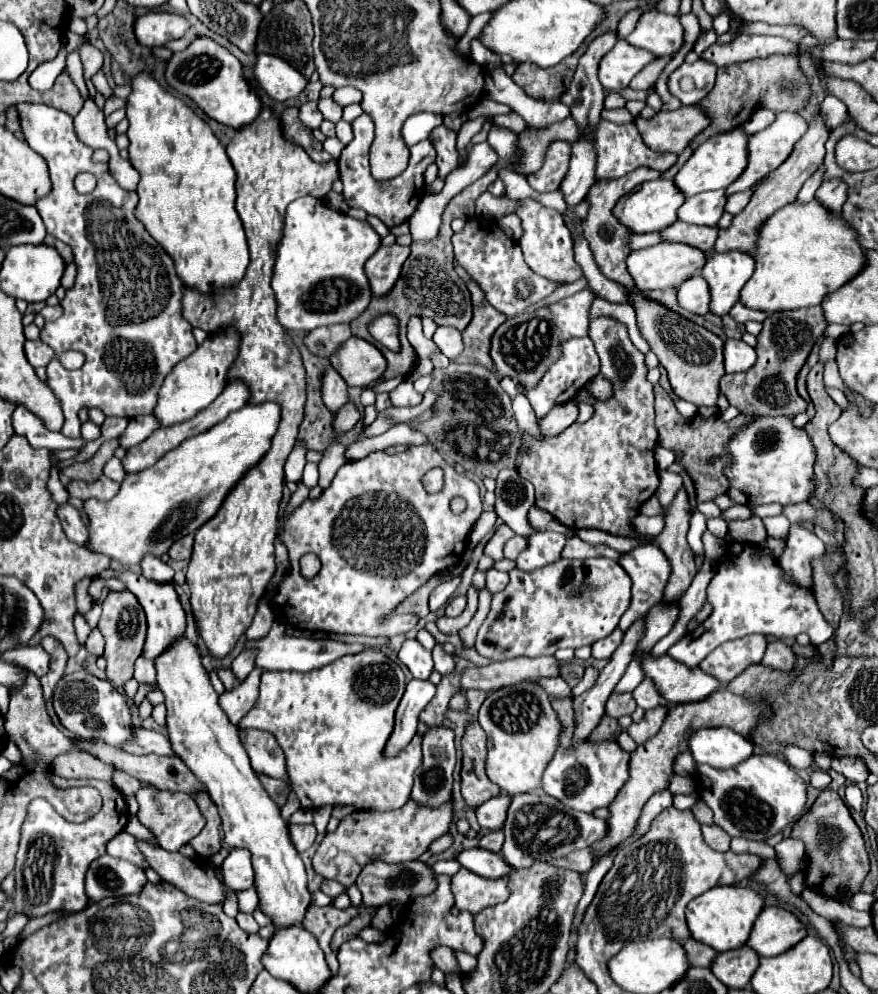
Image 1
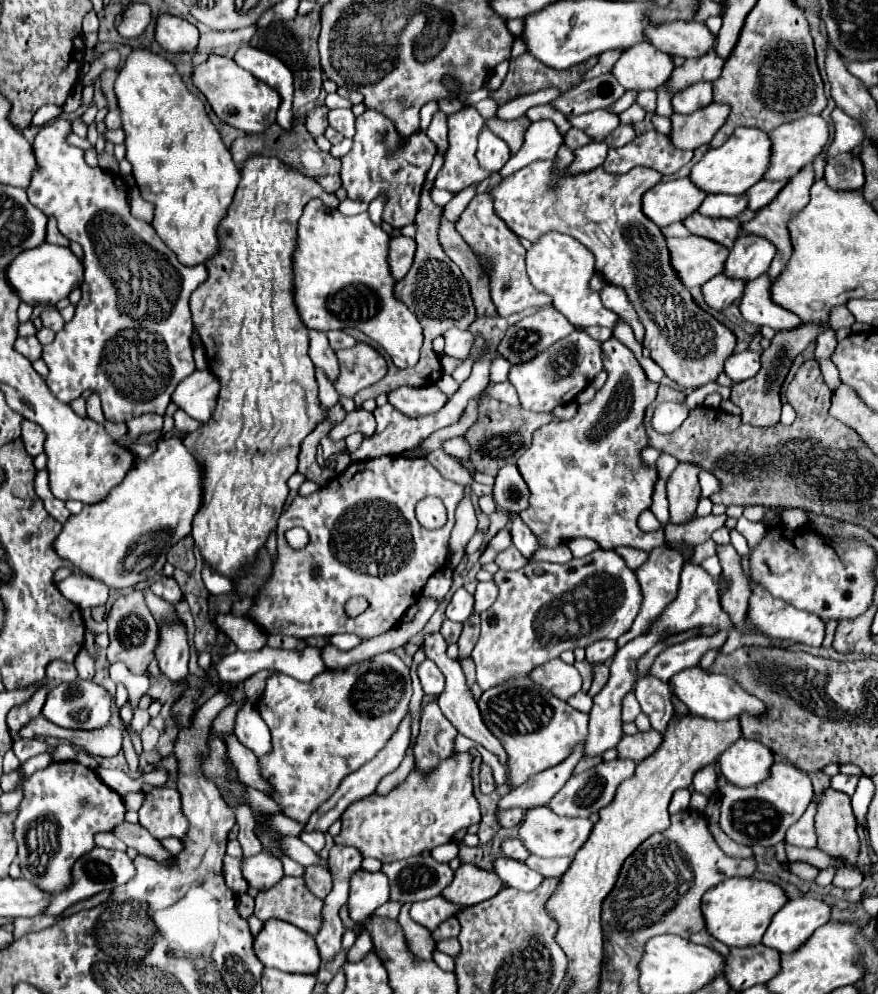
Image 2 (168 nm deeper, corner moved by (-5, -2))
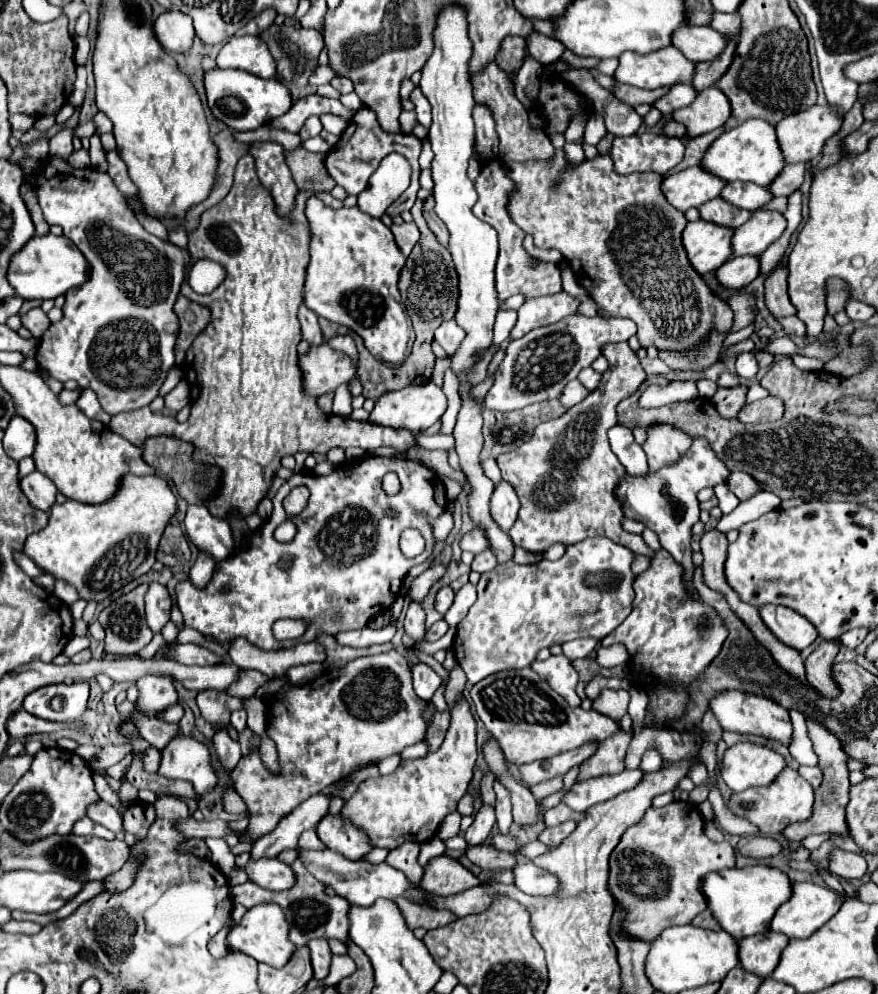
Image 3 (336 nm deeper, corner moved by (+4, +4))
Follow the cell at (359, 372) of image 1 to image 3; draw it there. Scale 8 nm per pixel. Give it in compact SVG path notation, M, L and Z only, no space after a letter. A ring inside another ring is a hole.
M328 344L310 346L304 356L298 356L298 366L304 390L316 398L326 392L334 392L356 374L350 358L338 350L332 350Z

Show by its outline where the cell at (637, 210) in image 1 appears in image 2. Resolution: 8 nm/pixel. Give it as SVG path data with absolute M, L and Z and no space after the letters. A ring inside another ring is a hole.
M689 178L659 182L643 194L643 214L663 228L693 214L705 196L707 194L699 192Z

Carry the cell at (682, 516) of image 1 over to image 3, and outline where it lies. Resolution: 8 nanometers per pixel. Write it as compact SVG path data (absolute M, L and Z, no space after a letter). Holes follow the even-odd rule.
M652 424L646 432L648 436L642 448L648 456L650 468L662 468L662 464L678 460L678 456L684 456L692 444L690 436L672 424Z

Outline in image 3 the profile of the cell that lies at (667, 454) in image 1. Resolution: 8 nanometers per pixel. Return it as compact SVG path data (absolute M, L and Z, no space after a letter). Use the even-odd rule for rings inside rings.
M614 424L608 430L608 438L610 438L610 446L612 452L618 456L618 460L624 464L624 468L628 472L646 472L648 470L648 462L646 462L646 454L642 450L640 444L636 444L632 430L622 426L622 424Z

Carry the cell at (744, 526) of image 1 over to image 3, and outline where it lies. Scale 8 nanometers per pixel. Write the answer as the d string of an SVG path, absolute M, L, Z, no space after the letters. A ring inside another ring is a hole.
M732 472L732 474L730 474L730 480L728 480L728 488L730 488L730 492L736 494L736 498L738 498L740 502L752 498L756 492L762 490L760 482L756 482L756 480L754 480L750 474L746 474L746 472Z

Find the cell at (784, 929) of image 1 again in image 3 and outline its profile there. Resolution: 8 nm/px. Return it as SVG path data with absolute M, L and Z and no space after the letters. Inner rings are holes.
M796 882L792 898L776 910L770 928L774 932L786 934L788 938L808 938L818 928L822 928L840 910L842 902L844 902L842 894L838 894L838 892L834 892L826 886L820 886L820 884L814 884L814 882Z

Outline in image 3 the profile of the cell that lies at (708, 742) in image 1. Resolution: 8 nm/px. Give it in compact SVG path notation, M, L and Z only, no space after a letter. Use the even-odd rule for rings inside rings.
M740 742L726 750L720 774L734 792L768 786L786 768L784 758L768 746Z

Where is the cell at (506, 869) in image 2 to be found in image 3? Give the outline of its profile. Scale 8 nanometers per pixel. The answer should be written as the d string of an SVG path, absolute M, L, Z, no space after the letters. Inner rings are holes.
M534 862L528 864L520 864L514 868L514 884L526 892L526 894L534 894L534 896L550 896L558 892L558 878L542 868L538 868Z

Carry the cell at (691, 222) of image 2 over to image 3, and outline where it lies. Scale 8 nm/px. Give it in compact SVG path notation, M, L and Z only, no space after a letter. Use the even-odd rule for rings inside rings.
M714 198L706 204L702 204L698 210L700 210L702 220L708 220L708 222L714 222L720 226L728 226L728 228L742 226L752 214L750 210L738 208L738 206L734 206L726 200L720 200L720 198Z

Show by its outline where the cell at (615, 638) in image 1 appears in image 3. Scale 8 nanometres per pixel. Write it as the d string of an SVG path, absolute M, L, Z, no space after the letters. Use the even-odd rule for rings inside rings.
M582 638L582 640L574 640L574 642L564 642L562 644L562 654L568 660L578 660L578 658L586 658L590 656L598 646L598 640L590 640L590 638Z

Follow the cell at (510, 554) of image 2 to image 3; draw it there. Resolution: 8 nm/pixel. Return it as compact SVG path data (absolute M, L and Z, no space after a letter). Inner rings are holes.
M484 550L482 554L478 554L470 566L474 572L490 572L492 568L496 568L496 560L494 560L494 554L490 550Z

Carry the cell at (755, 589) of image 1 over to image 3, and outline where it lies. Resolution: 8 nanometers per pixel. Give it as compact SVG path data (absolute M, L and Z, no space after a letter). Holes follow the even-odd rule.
M766 606L760 610L760 616L782 644L798 652L808 648L818 638L818 630L804 616L798 616L798 612L792 608Z

